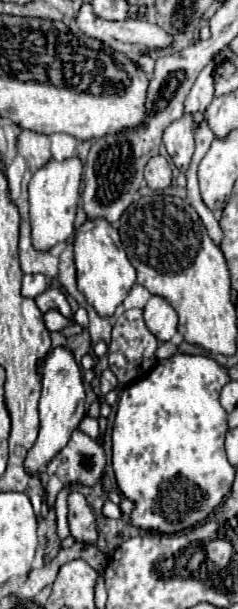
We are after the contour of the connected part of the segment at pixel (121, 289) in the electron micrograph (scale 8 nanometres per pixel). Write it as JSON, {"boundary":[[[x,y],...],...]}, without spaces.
{"boundary":[[[86,220],[74,234],[74,260],[78,270],[78,290],[100,316],[114,316],[126,294],[136,282],[136,270],[126,258],[118,230],[108,220]]]}

